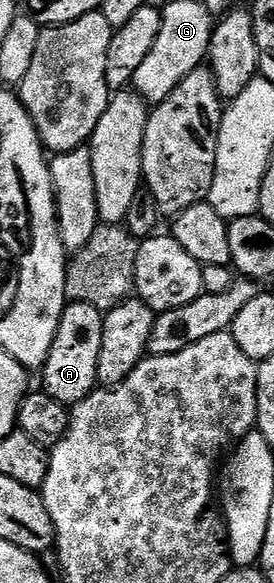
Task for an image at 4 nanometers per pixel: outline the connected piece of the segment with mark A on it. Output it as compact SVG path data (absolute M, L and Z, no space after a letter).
M68 302L67 308L61 313L61 321L57 325L49 357L41 368L41 387L49 397L74 405L96 390L97 357L101 349L103 317L104 312L98 311L93 305Z

